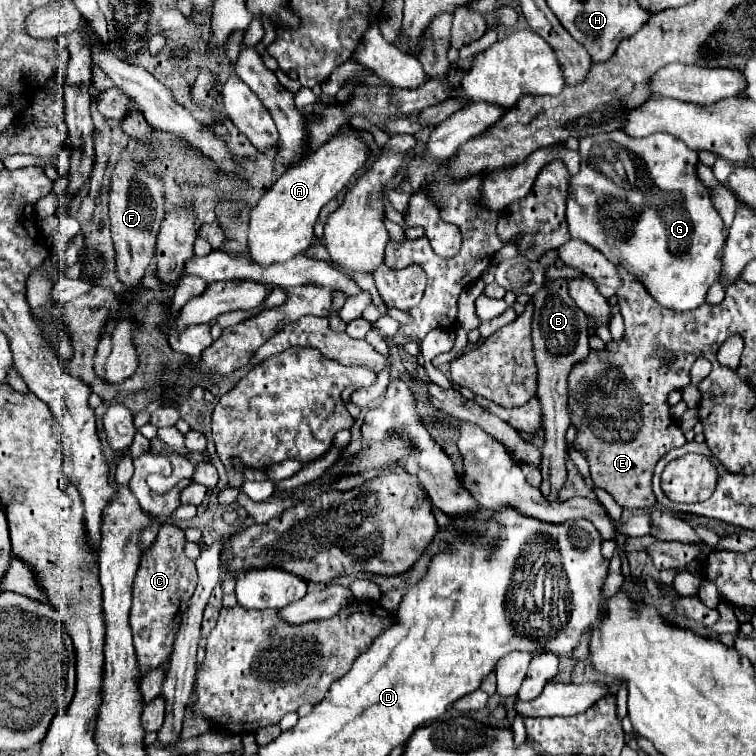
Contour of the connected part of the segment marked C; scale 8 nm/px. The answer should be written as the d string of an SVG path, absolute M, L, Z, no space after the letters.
M169 524L161 526L161 532L157 534L157 544L153 544L149 552L145 552L137 568L129 624L133 630L133 644L141 676L167 660L169 648L173 646L173 636L177 634L177 624L181 624L187 600L193 596L193 588L197 586L195 562L185 556L183 544L185 544L183 530Z

